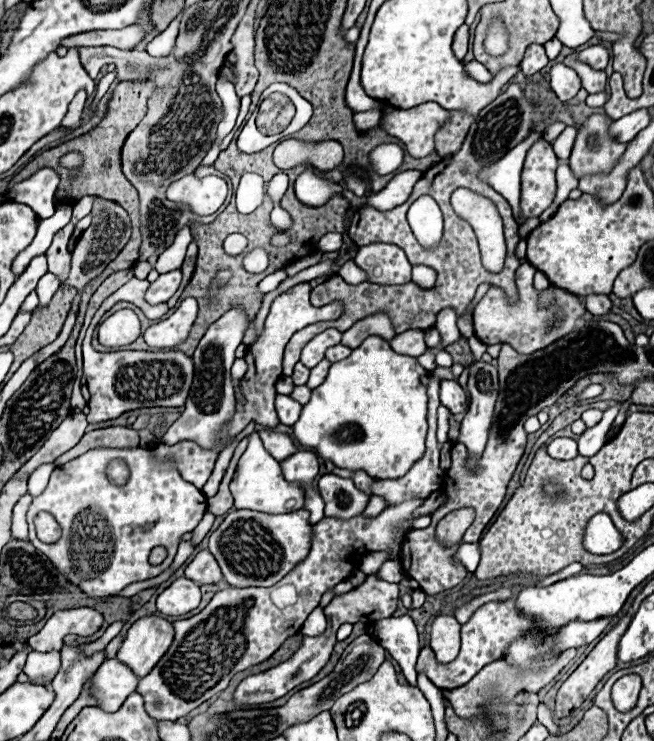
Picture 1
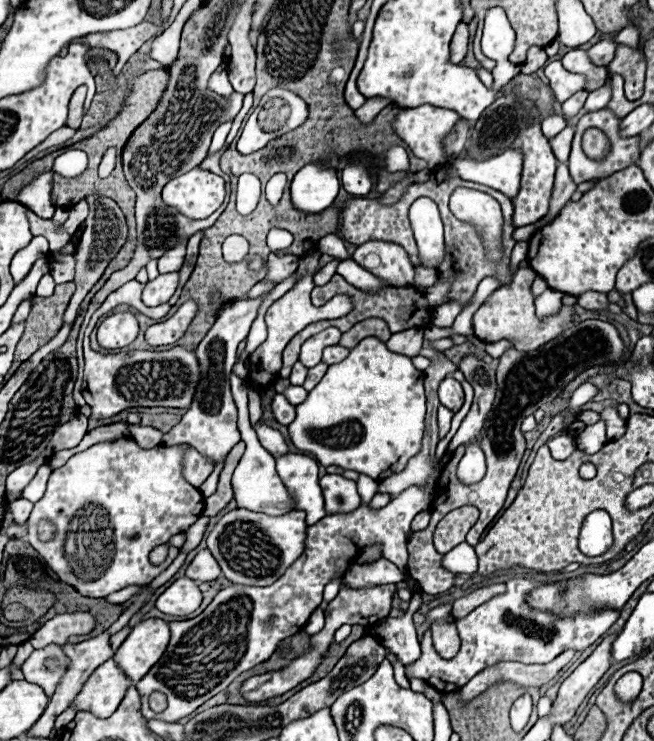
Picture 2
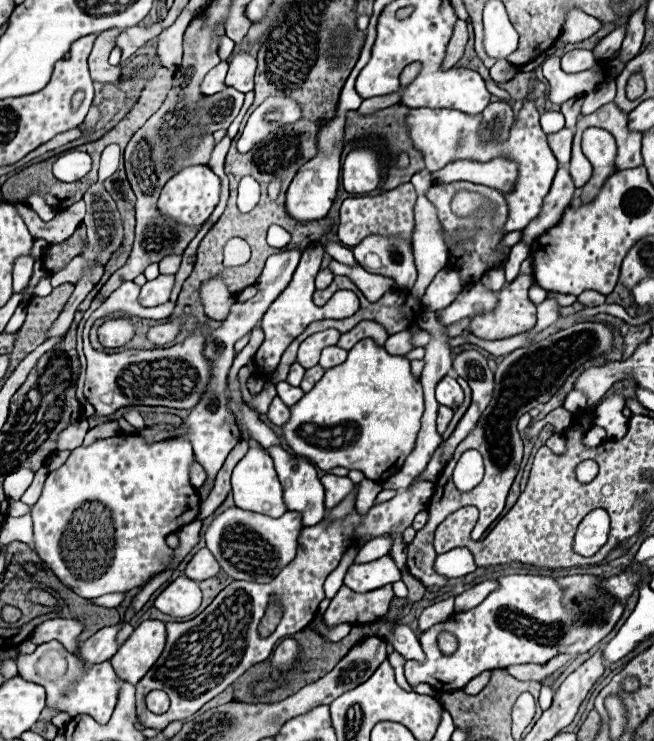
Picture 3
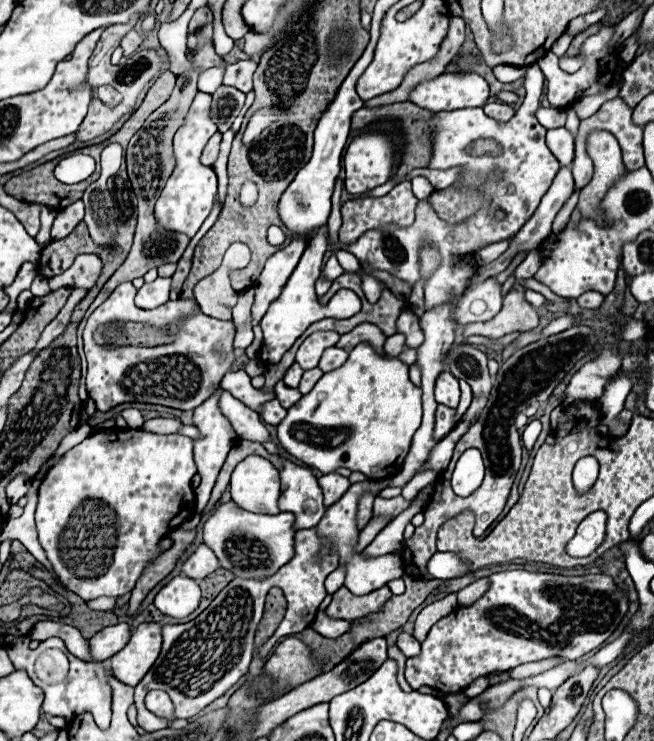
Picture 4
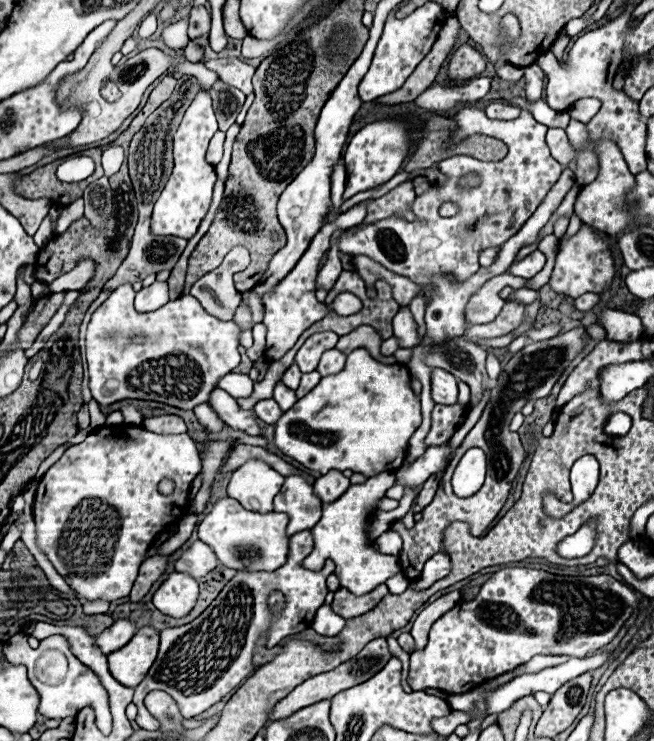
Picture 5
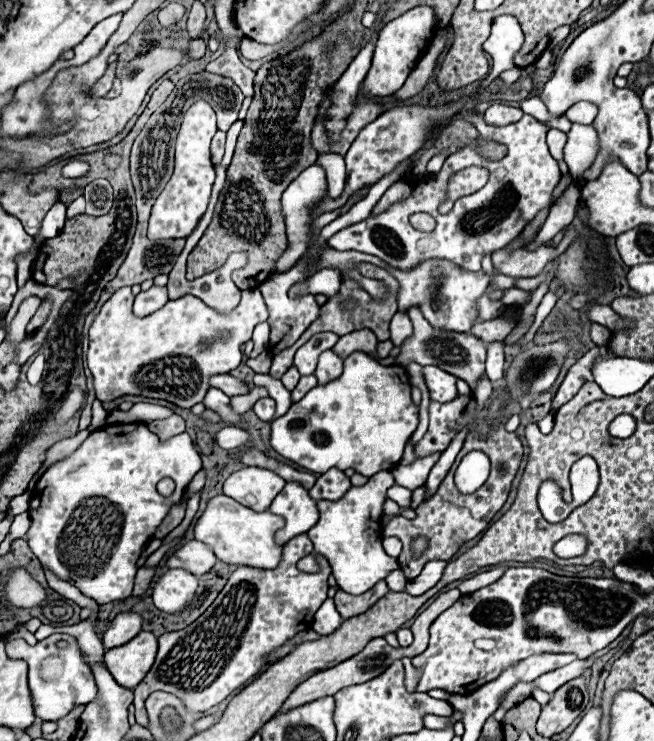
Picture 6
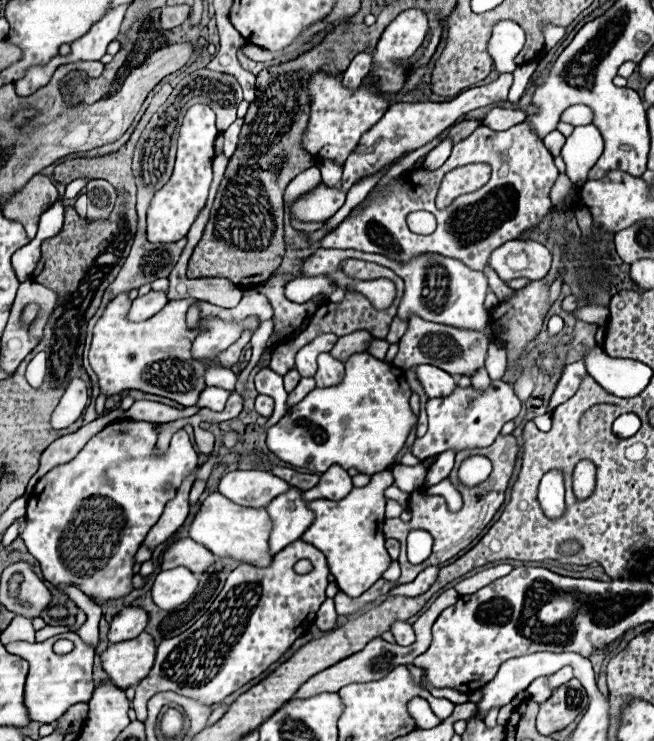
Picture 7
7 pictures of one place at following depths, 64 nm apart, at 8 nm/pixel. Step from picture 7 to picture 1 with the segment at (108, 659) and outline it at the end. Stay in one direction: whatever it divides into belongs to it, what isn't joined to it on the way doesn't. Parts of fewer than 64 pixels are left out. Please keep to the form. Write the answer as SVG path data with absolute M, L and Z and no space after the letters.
M146 616L132 624L120 650L118 660L132 668L138 678L144 678L164 656L172 644L174 628L168 620L158 616Z

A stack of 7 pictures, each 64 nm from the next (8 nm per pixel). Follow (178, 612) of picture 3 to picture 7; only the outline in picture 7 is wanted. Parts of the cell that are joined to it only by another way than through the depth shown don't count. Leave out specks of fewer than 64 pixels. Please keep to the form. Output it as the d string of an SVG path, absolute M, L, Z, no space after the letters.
M184 566L162 570L152 584L154 604L160 606L162 610L174 610L194 596L196 586L198 586L196 574L192 574Z

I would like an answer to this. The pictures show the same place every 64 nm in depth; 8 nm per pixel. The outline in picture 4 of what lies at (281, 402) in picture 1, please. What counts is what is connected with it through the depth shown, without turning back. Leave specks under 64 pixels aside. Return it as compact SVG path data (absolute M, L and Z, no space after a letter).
M270 400L270 402L264 402L262 408L260 408L260 418L266 422L266 424L280 424L280 420L286 416L286 410L280 406L278 400Z

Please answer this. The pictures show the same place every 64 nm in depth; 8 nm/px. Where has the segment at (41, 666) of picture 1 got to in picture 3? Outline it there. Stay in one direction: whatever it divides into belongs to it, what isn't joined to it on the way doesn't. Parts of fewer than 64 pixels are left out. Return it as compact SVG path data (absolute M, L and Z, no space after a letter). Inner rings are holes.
M50 640L46 644L40 644L32 654L18 654L16 656L16 664L18 664L18 672L20 676L24 676L26 680L32 680L40 686L46 688L46 708L56 708L58 712L66 712L70 716L78 716L78 714L90 714L96 722L106 724L112 716L112 710L116 706L116 696L118 696L118 686L122 684L122 680L118 680L116 672L112 670L112 666L108 662L102 664L92 664L92 666L82 666L82 662L64 650L64 646L58 640ZM46 650L60 650L66 660L68 660L68 672L62 676L62 680L56 682L46 682L44 678L40 678L34 670L38 658L46 652ZM66 688L70 688L66 692Z

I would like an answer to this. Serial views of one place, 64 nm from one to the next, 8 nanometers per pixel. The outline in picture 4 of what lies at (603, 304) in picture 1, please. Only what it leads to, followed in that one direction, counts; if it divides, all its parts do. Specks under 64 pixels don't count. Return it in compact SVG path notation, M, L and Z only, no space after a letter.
M584 292L584 294L578 298L578 306L580 306L580 308L590 308L590 310L594 310L594 308L598 308L598 306L602 304L602 300L604 300L604 296L602 296L600 292Z

